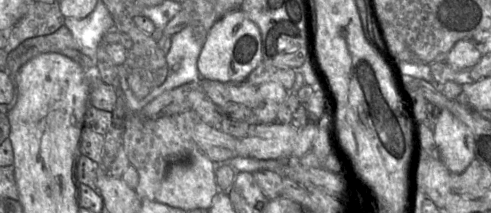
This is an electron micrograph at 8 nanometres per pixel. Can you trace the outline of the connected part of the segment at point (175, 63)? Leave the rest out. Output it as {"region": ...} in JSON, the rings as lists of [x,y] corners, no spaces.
{"region":[[[190,25],[171,37],[171,47],[165,55],[168,76],[165,82],[144,98],[136,97],[126,80],[124,67],[119,66],[119,84],[126,100],[126,115],[138,113],[159,95],[189,83],[202,81],[197,67],[202,41]]]}

